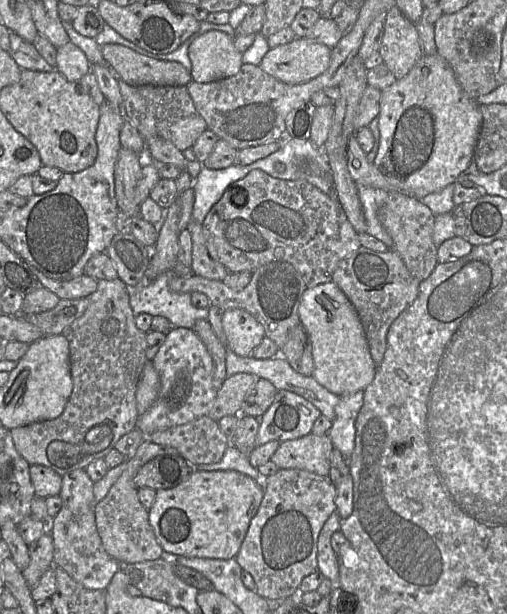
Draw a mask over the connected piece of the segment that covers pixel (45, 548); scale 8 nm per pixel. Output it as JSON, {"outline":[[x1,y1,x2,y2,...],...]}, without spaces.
{"outline":[[50,532,44,533,38,540,28,546,30,562,22,571,27,584,33,588,43,574,54,566,54,544]]}

